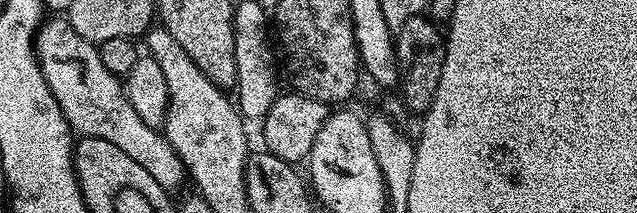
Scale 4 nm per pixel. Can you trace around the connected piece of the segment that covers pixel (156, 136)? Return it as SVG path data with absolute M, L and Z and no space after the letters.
M48 17L41 22L34 40L34 54L40 63L42 77L46 77L46 85L50 85L50 93L54 93L54 101L58 101L68 126L77 136L98 137L102 141L118 145L118 149L122 149L126 157L134 157L134 161L138 161L138 165L142 165L142 169L146 169L146 173L150 173L150 177L154 177L154 181L158 181L158 185L162 185L169 193L175 192L174 189L180 182L185 182L184 162L180 160L176 150L157 128L146 125L146 121L142 121L142 117L134 113L134 105L130 105L124 93L121 76L110 73L110 69L102 65L97 44L86 41L86 37L82 37L69 25L67 18Z

